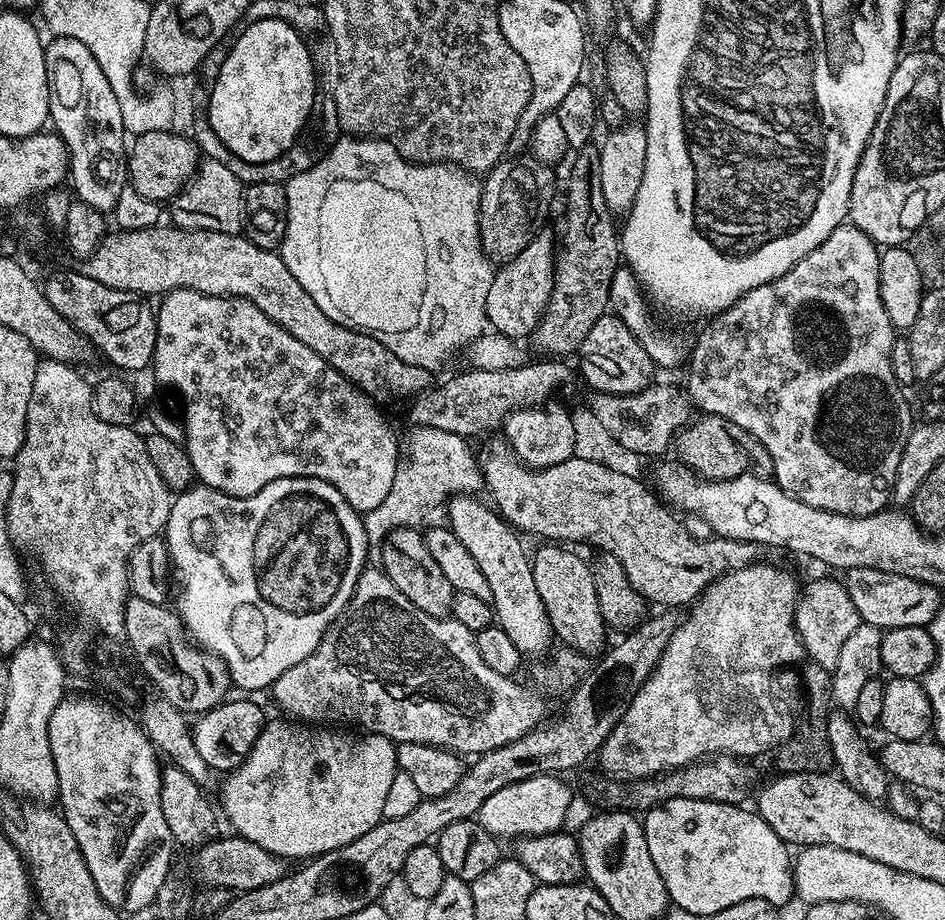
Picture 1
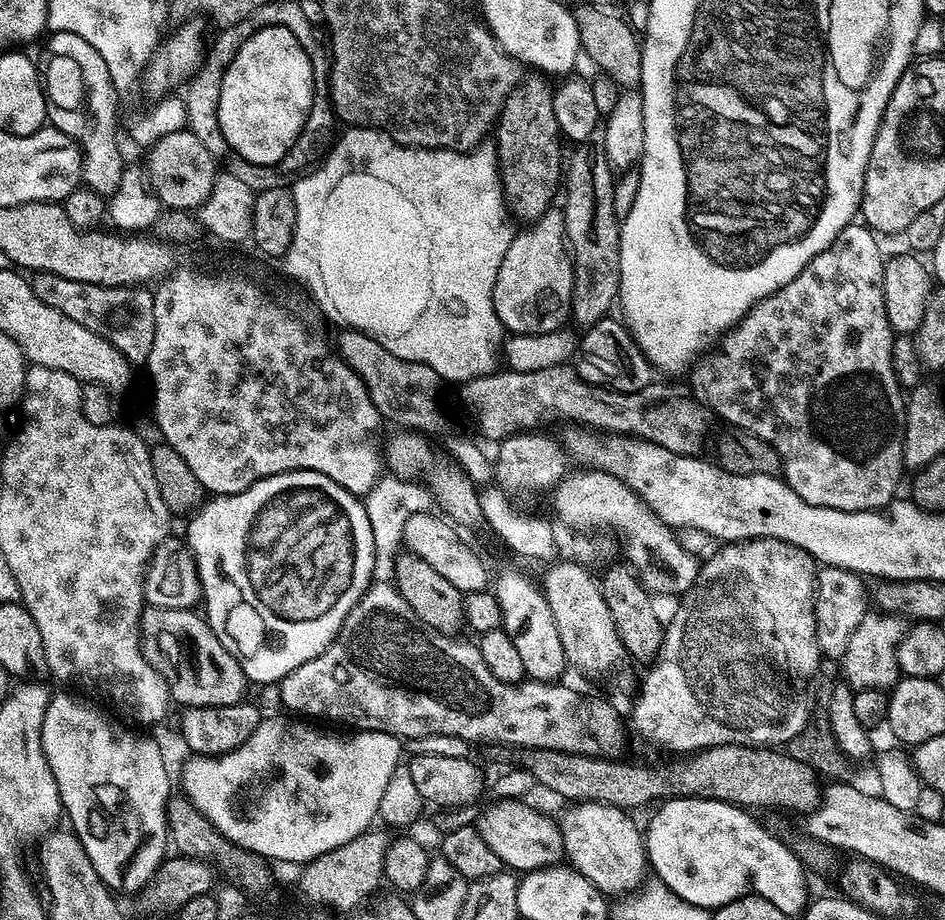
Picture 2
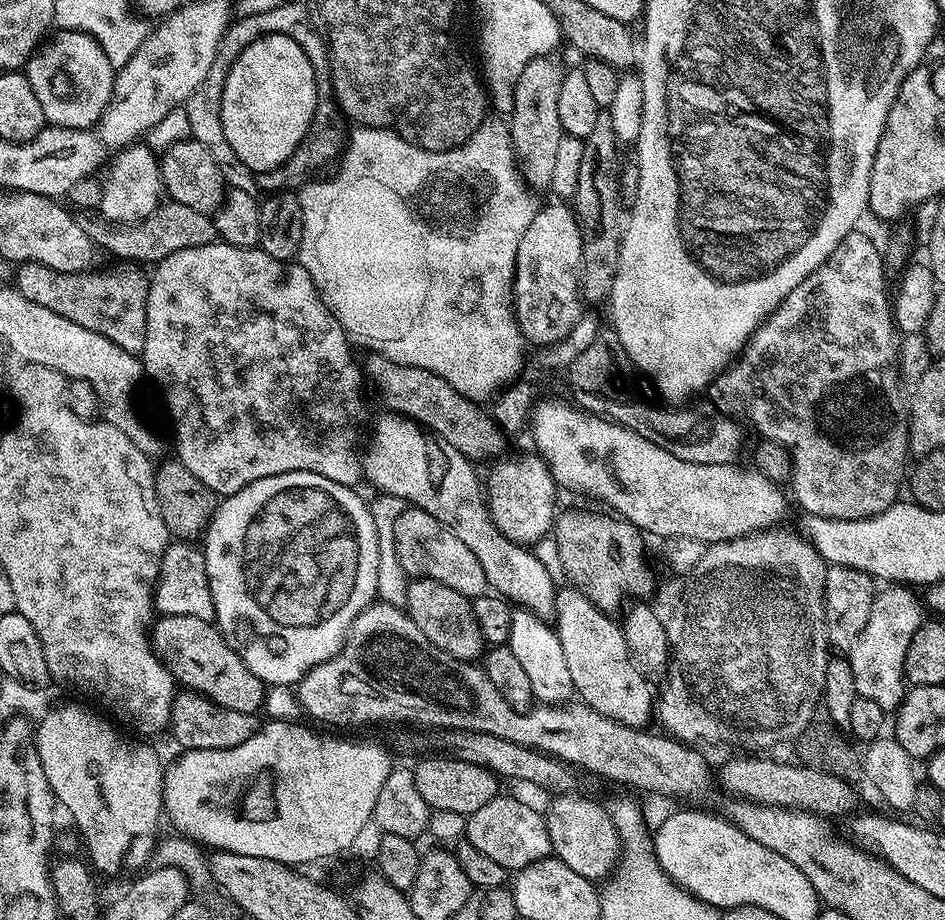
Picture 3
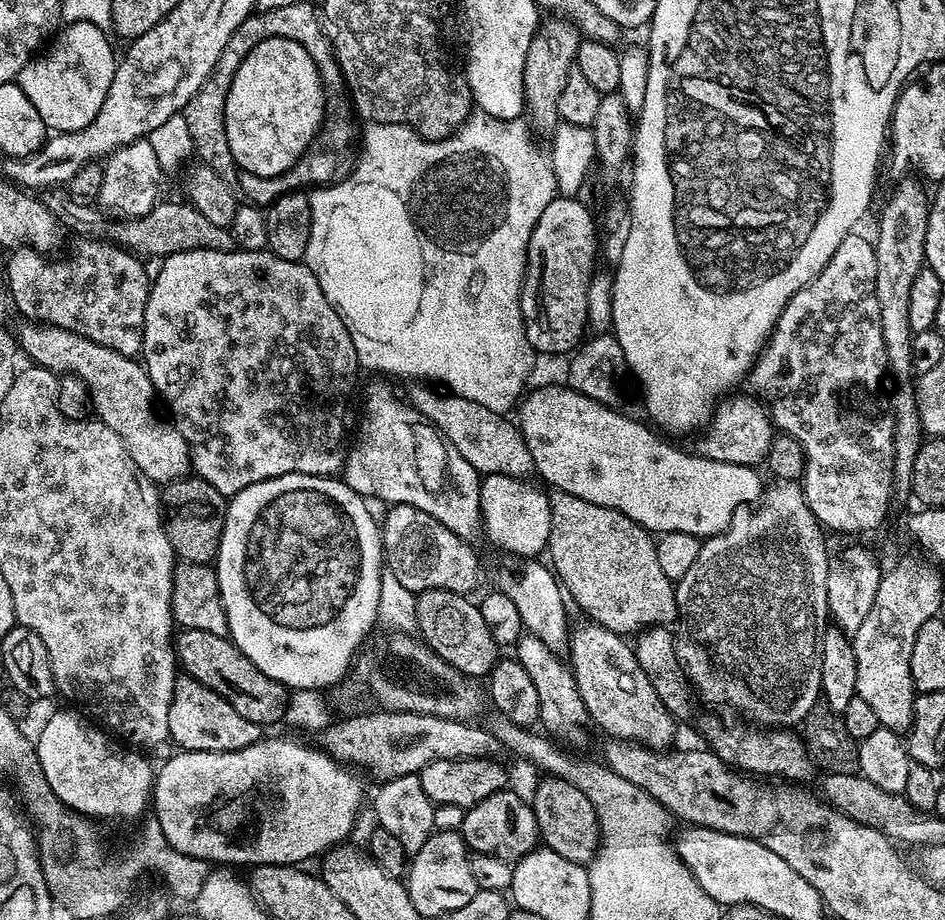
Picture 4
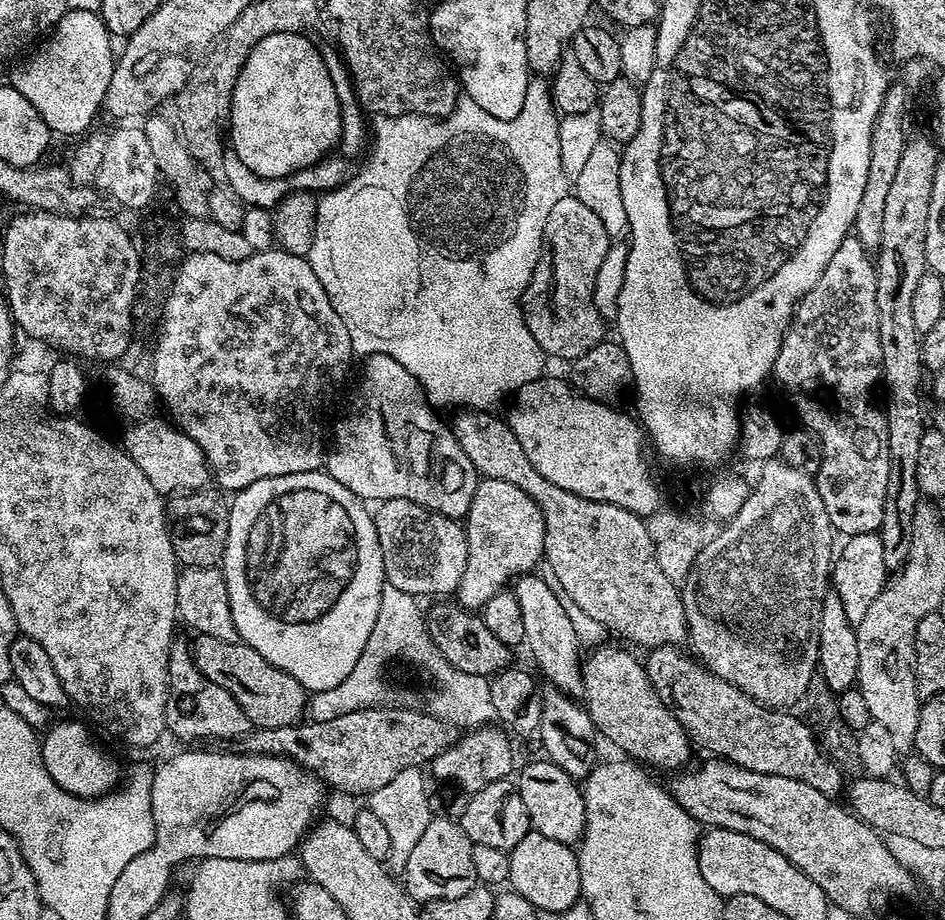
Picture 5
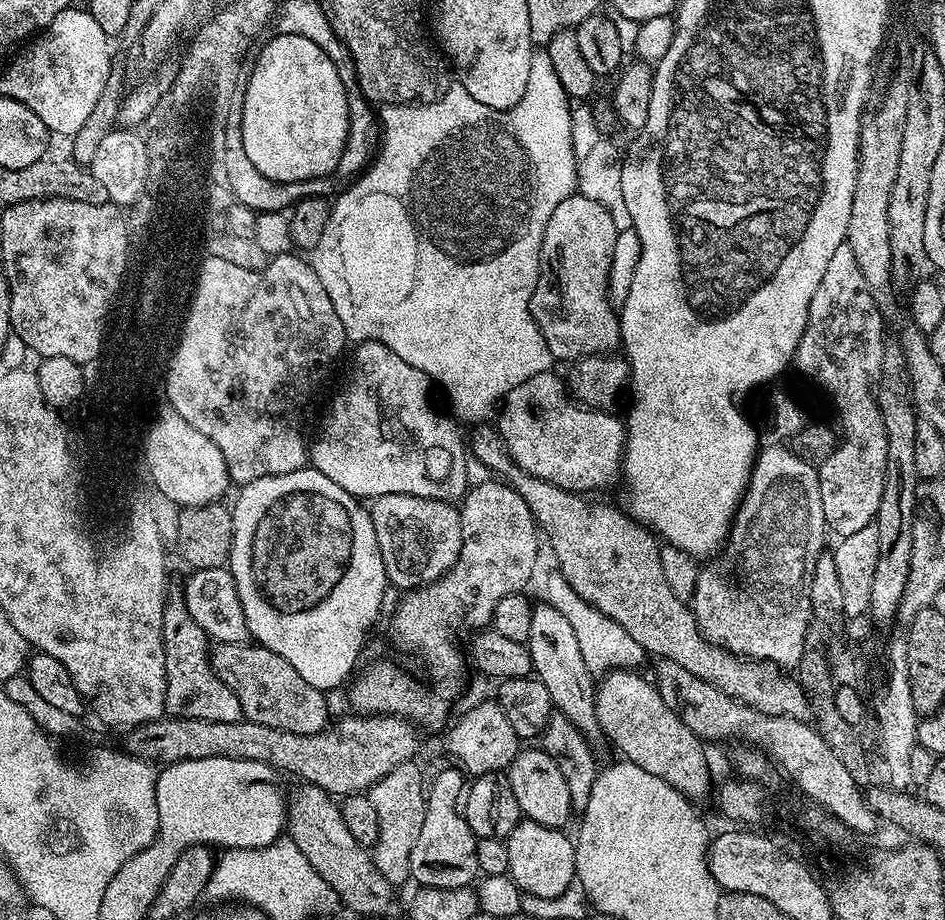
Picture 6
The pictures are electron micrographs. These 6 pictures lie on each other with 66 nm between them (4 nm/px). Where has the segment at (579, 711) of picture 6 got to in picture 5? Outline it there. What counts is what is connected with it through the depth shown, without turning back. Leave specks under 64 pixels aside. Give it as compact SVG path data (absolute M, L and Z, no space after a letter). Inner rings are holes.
M525 574L515 581L514 591L518 598L518 606L522 609L522 622L526 622L526 648L532 651L534 659L540 663L540 670L548 679L547 683L553 688L560 688L568 696L573 698L583 697L584 694L584 673L582 671L582 641L576 633L574 622L570 614L566 614L566 606L560 592L550 590L546 582L539 574Z

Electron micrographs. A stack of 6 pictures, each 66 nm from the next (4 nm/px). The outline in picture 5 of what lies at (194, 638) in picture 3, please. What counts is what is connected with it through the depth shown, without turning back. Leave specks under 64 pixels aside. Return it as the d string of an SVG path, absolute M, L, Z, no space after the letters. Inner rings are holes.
M197 635L195 640L191 645L192 657L204 679L214 682L214 686L222 686L222 690L226 690L226 694L230 694L232 700L242 706L242 714L250 718L253 726L276 728L301 723L309 707L310 696L298 678L290 678L286 670L278 670L278 666L266 662L258 650L243 642L201 635Z

